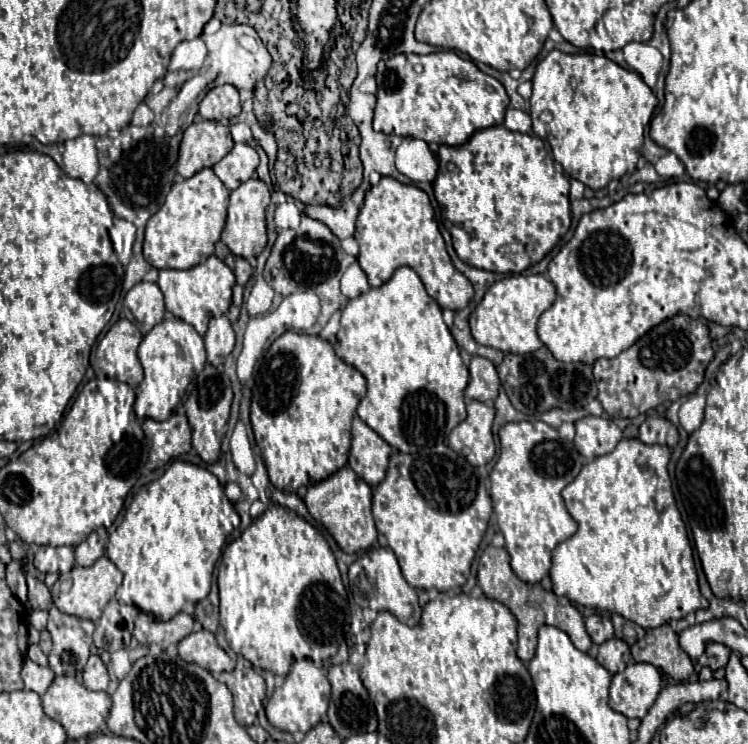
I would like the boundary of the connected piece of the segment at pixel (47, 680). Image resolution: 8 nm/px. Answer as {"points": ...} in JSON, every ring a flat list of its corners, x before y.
{"points":[[26,658,24,668,22,668,22,680,24,680,26,690,32,690,36,694,44,694,46,688,54,680,54,672,48,666,40,666,40,664,32,662,30,658]]}

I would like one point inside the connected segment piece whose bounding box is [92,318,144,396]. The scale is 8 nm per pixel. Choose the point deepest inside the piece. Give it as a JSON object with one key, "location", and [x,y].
{"location":[115,354]}

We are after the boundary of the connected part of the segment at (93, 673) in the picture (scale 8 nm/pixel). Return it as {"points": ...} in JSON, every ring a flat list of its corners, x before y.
{"points":[[90,656,86,668,84,668,84,686,90,690,106,690,108,688,108,670,102,664,100,656]]}

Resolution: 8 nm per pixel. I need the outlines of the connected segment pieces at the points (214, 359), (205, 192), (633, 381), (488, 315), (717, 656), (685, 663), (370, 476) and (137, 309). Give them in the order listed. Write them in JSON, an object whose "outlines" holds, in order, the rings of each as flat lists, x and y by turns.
{"outlines":[[[226,316,210,318,208,332,204,334,204,344,206,344,206,354,208,362,212,366,220,366,226,356,234,350,234,330,230,326,230,320]],[[202,168,192,178,186,178,172,186,162,208,148,220,144,238,146,260,162,268,192,268,214,254,214,244,220,240,220,232,226,222,228,188,220,182,212,168]],[[680,314,652,328,620,356,596,360,594,380,598,386,598,400,610,418,636,418,662,402,674,402,692,394,702,382,712,356,714,350,708,328,700,320]],[[512,274,494,282,484,294,482,302,470,314,472,336,478,344,498,348,512,354,528,354,542,346,536,324,544,310,556,300,554,284,542,274]],[[714,642,714,644,708,644,708,646,706,646,704,656,700,658,700,664,702,664,702,666,708,666,708,668,712,668,712,670,718,670,718,668,724,668,724,666,728,664,730,654,732,654,732,650,730,650,728,646]],[[672,626,646,630,646,636,632,646,636,662,648,662,662,668,672,680,688,680,694,674,694,664,678,644,678,634]],[[354,416,348,466,372,488,384,480,390,452,390,444,386,444,366,422]],[[140,282,136,284,124,298,124,306,128,310,128,318,138,324,156,326,164,318,164,298,156,284]]]}

